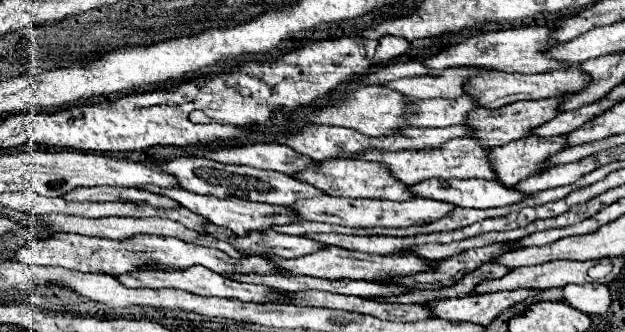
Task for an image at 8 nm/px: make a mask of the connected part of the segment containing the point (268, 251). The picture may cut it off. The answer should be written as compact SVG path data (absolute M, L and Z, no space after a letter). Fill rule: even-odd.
M208 225L206 231L210 235L214 235L214 237L218 237L218 239L228 241L230 245L234 245L240 251L256 251L256 255L258 253L262 253L262 255L276 255L276 257L282 257L282 259L296 259L296 257L310 255L310 253L316 253L322 247L326 247L326 245L322 245L322 243L310 239L310 237L282 235L282 233L276 233L276 231L272 231L272 233L248 233L248 237L236 237L236 233L228 233L228 229L216 229L216 225Z

